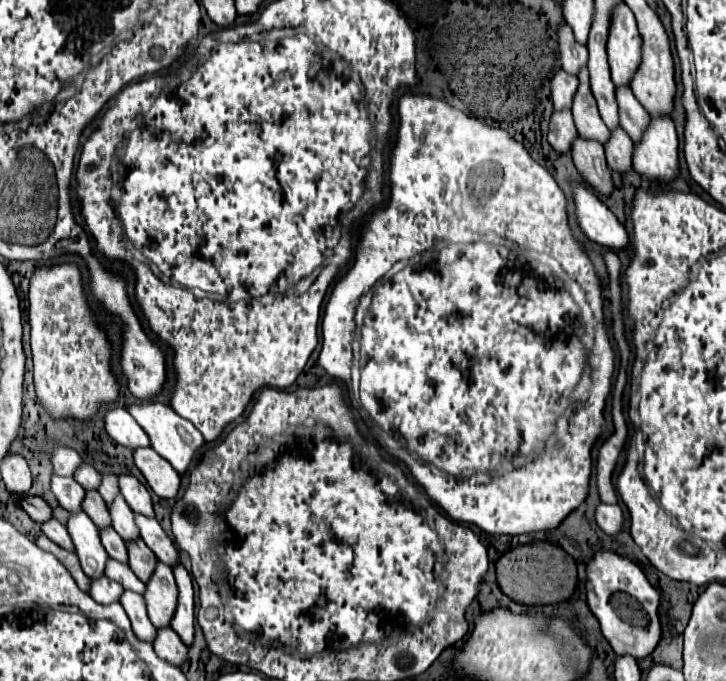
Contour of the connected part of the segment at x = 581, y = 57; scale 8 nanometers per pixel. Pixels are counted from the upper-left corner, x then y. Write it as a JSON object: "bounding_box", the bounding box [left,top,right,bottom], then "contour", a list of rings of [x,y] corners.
{"bounding_box":[557,22,587,74],"contour":[[[563,22],[557,30],[559,36],[559,60],[561,66],[565,70],[569,70],[571,74],[577,74],[581,66],[587,64],[587,48],[583,44],[575,44],[575,36],[571,32],[571,28]]]}

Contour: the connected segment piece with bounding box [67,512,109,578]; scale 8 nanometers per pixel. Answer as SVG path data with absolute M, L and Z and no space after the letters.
M71 512L67 520L67 530L75 544L75 552L81 560L83 572L89 578L101 576L109 556L105 548L99 544L99 528L91 522L91 518L85 512Z

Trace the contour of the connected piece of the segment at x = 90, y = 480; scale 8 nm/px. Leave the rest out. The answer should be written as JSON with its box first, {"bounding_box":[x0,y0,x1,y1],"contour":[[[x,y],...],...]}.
{"bounding_box":[73,464,101,488],"contour":[[[81,464],[77,470],[75,470],[75,476],[73,476],[83,488],[97,488],[99,486],[99,480],[101,480],[101,476],[99,476],[99,472],[91,466],[91,464]]]}

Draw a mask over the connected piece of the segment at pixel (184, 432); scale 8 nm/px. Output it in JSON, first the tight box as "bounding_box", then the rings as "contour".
{"bounding_box":[127,402,203,474],"contour":[[[139,402],[139,404],[131,404],[127,406],[127,412],[135,418],[135,422],[147,432],[149,440],[151,440],[151,446],[153,450],[163,456],[167,462],[173,464],[173,468],[183,474],[187,470],[187,466],[191,464],[195,452],[199,450],[199,446],[203,444],[203,436],[197,432],[197,428],[181,418],[177,412],[173,412],[169,406],[161,404],[161,402]]]}

